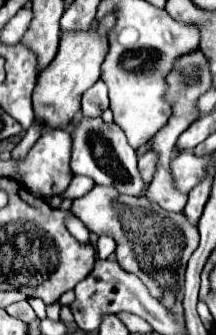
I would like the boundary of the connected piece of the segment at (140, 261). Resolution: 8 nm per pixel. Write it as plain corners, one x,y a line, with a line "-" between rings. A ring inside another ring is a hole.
95,185
87,195
75,199
71,205
75,217
79,217
91,233
109,235
115,239
117,263
133,275
137,275
151,295
163,295
159,301
165,307
177,303
177,293
183,293
183,279
189,257
197,249
199,231
191,225
183,213
169,213
147,197
119,195
113,187

